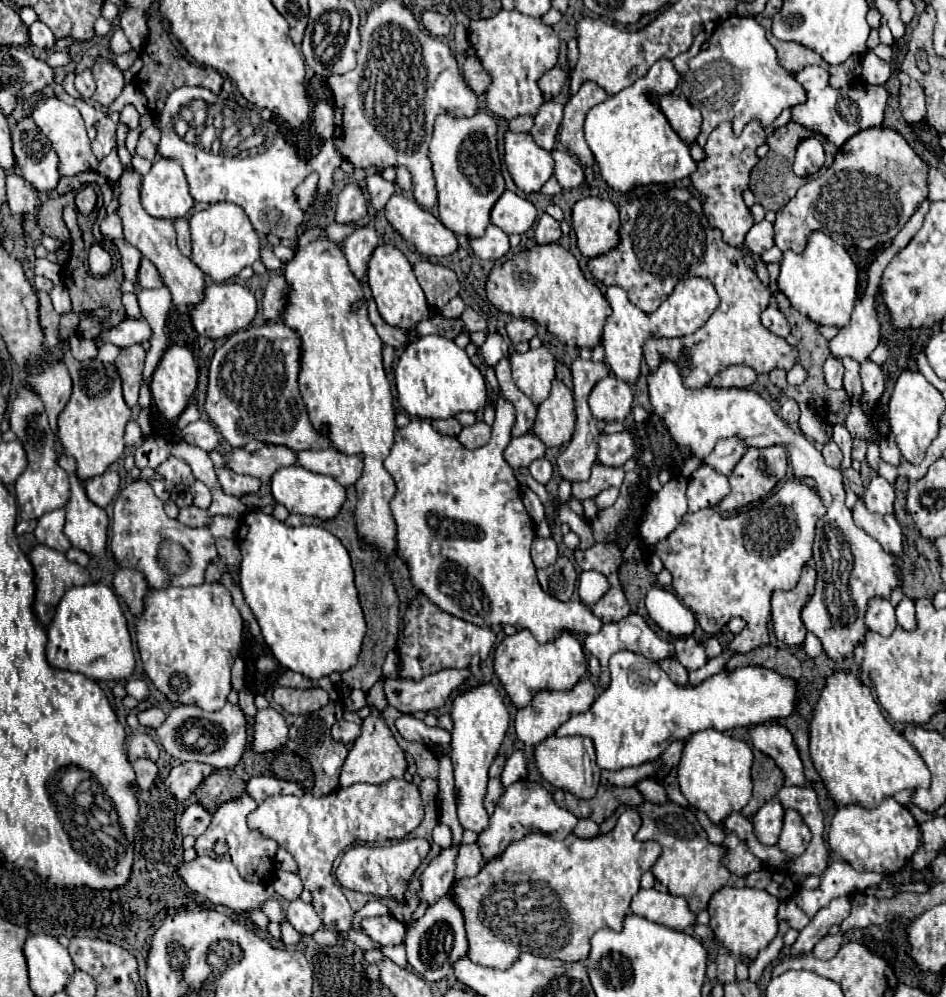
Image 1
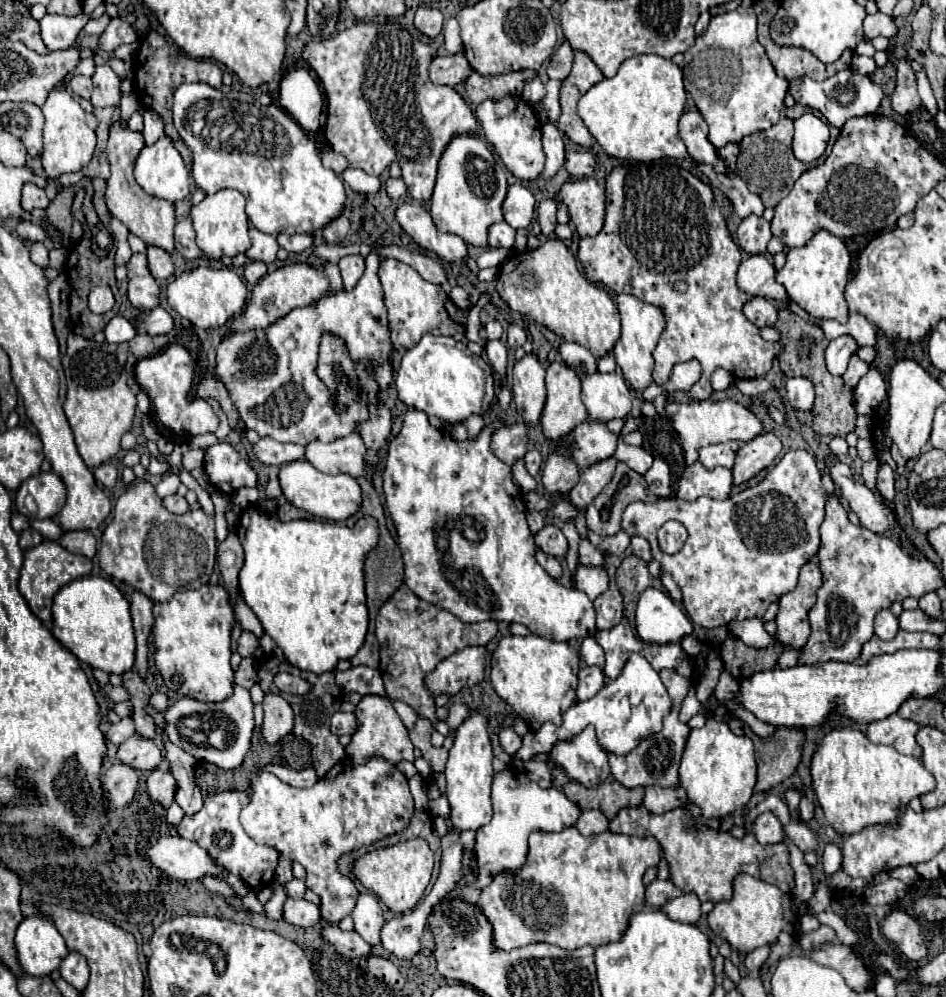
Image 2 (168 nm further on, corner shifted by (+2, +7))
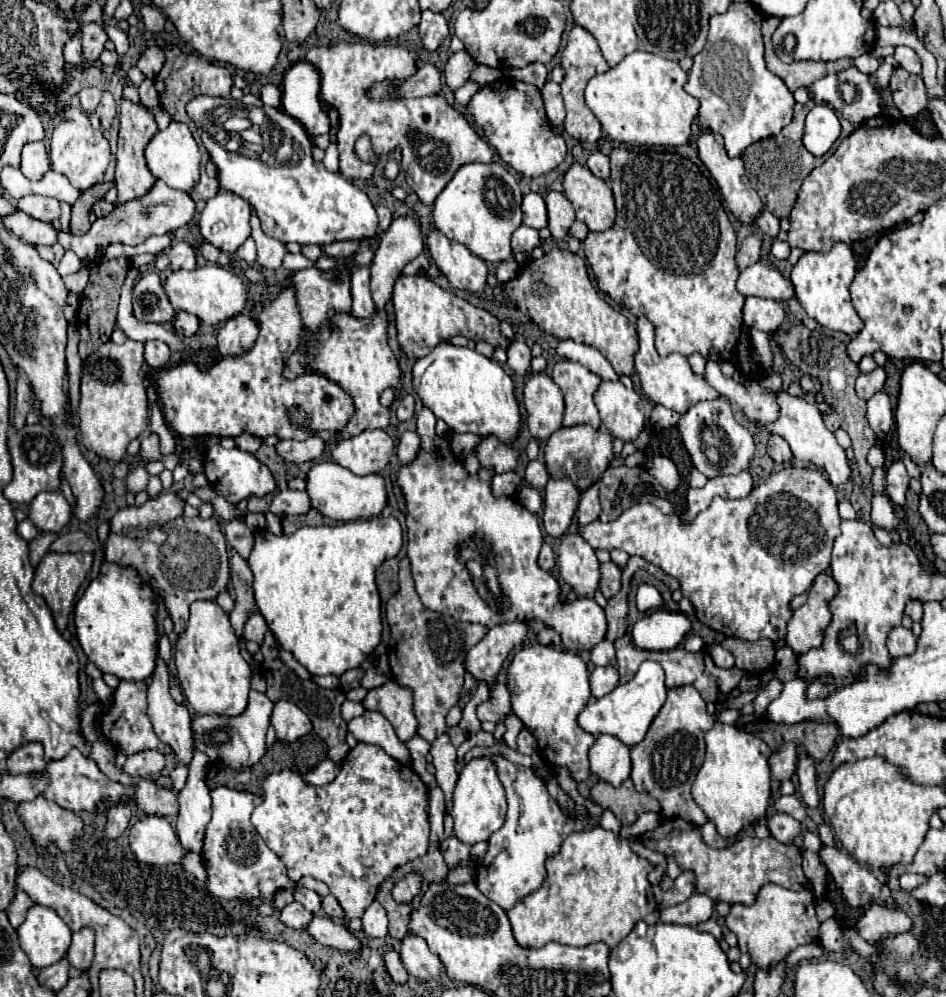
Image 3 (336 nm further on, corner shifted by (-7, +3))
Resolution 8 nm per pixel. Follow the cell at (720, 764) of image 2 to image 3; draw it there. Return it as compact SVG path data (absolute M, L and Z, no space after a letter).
M716 722L716 726L706 732L706 758L692 784L692 798L728 842L734 842L744 826L758 824L766 818L772 784L768 766L770 752L762 738L730 724Z

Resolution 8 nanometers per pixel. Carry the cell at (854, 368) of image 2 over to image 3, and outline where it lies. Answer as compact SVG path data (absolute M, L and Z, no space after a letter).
M876 368L874 372L870 374L860 374L858 380L856 380L856 392L862 400L870 400L878 390L884 388L884 380L886 380L886 374L882 368Z

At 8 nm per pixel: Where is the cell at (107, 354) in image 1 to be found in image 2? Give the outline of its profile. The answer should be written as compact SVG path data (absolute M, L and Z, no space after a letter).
M117 314L105 328L105 340L107 344L121 344L121 342L129 342L133 336L135 336L135 328L133 324L123 318L121 314Z

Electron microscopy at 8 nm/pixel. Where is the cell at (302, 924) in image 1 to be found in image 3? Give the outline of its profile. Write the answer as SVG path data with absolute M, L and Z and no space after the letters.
M292 902L280 910L280 922L290 928L304 928L312 916L314 914L310 914L300 902Z

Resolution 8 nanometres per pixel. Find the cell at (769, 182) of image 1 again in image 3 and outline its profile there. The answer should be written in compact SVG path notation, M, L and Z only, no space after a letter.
M814 102L796 104L792 122L788 126L784 126L778 136L754 142L742 154L750 186L754 186L754 190L762 198L766 210L770 210L776 218L788 218L790 216L790 212L794 208L794 202L796 202L796 196L798 196L798 190L802 186L802 180L812 172L812 168L816 168L816 166L820 166L824 162L824 158L812 156L802 144L804 118L806 118L808 110L812 108L812 104Z

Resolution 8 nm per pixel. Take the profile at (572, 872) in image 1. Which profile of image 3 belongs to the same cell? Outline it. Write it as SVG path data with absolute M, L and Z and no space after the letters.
M592 828L570 834L562 850L546 862L548 876L540 890L520 900L508 918L516 942L522 948L542 948L548 942L568 946L588 946L592 942L606 942L610 948L618 946L638 920L658 920L658 905L648 882L648 872L654 866L636 856L626 838Z

